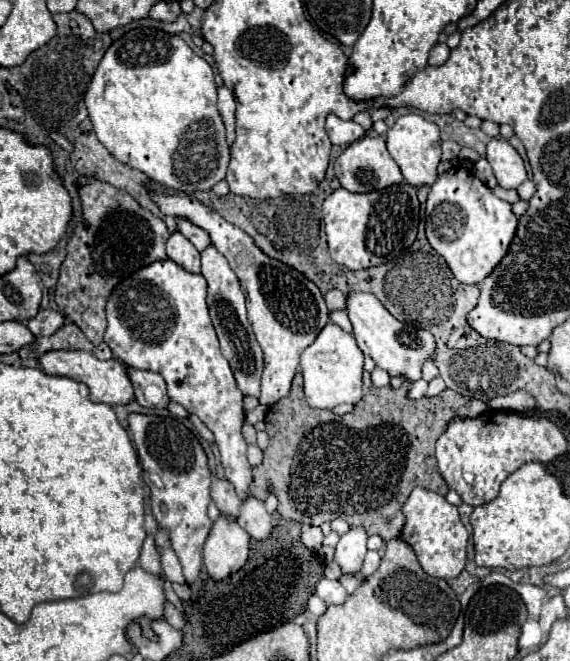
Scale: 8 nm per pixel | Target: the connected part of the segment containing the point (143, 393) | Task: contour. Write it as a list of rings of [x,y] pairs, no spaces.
[[[122,364],[132,386],[134,386],[134,396],[136,402],[144,408],[166,408],[170,398],[166,394],[166,382],[160,374],[150,372],[150,370],[138,370],[132,366]]]

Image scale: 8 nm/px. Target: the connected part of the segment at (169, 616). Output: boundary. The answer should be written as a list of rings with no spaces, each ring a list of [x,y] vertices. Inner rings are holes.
[[[164,602],[164,620],[178,630],[182,630],[182,626],[184,626],[182,614],[176,610],[176,606],[172,602]]]

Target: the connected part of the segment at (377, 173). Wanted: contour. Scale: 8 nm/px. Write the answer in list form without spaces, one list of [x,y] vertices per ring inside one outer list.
[[[362,136],[360,140],[354,140],[334,162],[334,172],[336,178],[340,180],[342,188],[348,192],[372,192],[372,190],[382,190],[392,184],[402,182],[402,172],[398,164],[390,158],[386,150],[386,142],[380,136]]]

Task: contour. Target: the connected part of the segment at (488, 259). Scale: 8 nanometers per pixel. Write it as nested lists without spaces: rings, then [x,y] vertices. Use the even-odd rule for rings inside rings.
[[[450,168],[440,174],[426,200],[426,238],[446,260],[462,284],[480,284],[506,256],[518,230],[512,204],[500,200],[480,178],[466,168]]]

